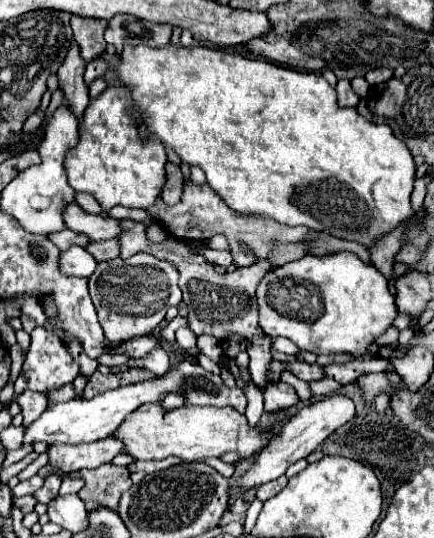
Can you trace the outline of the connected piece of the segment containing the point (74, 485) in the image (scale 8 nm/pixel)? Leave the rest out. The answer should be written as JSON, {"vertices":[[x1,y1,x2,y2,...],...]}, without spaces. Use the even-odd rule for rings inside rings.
{"vertices":[[65,476,63,482,61,482,61,490,59,490,59,494,61,494,61,496,77,494,81,488,83,488,83,480,81,480,81,478,69,478,69,476]]}

